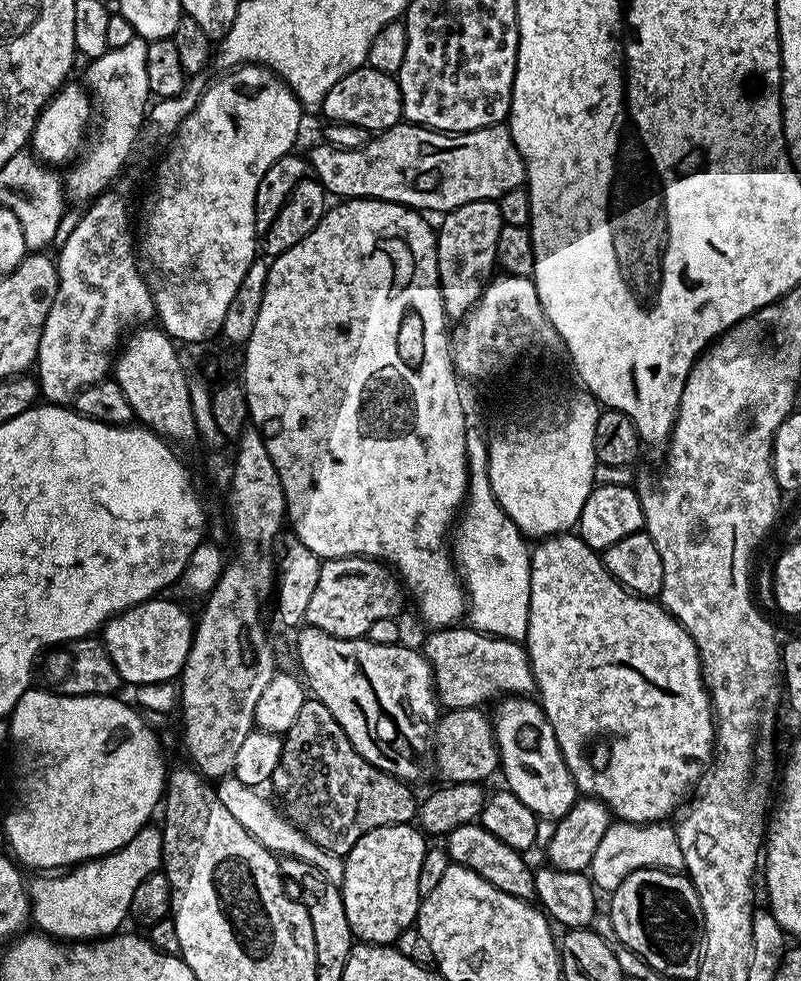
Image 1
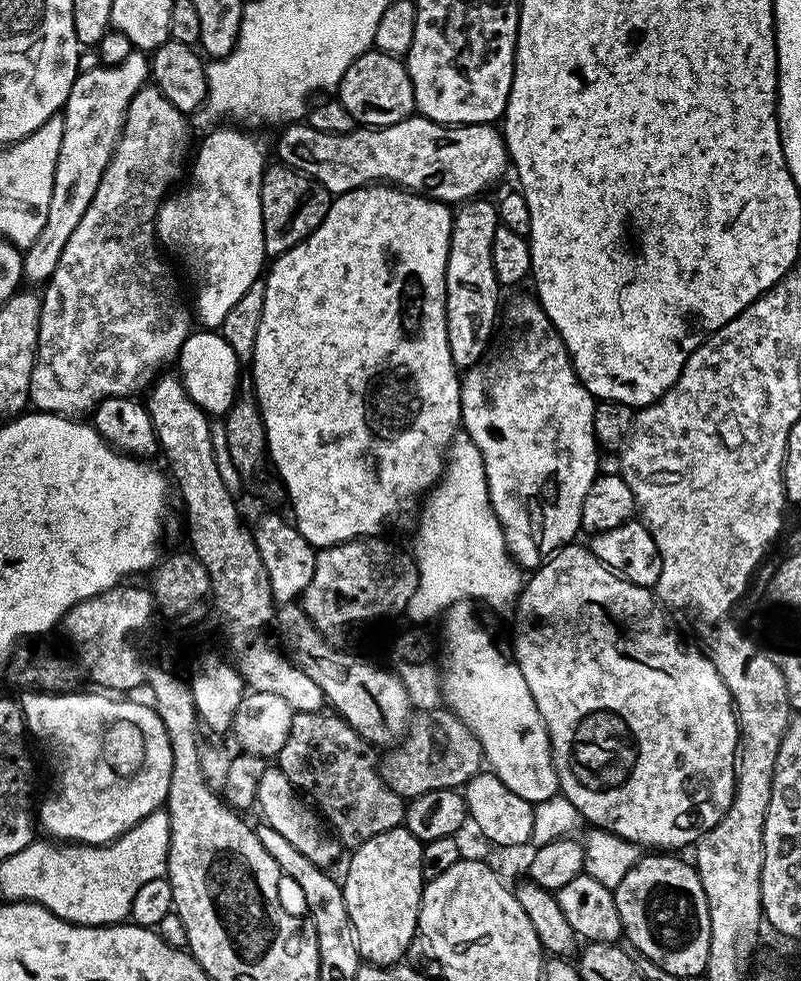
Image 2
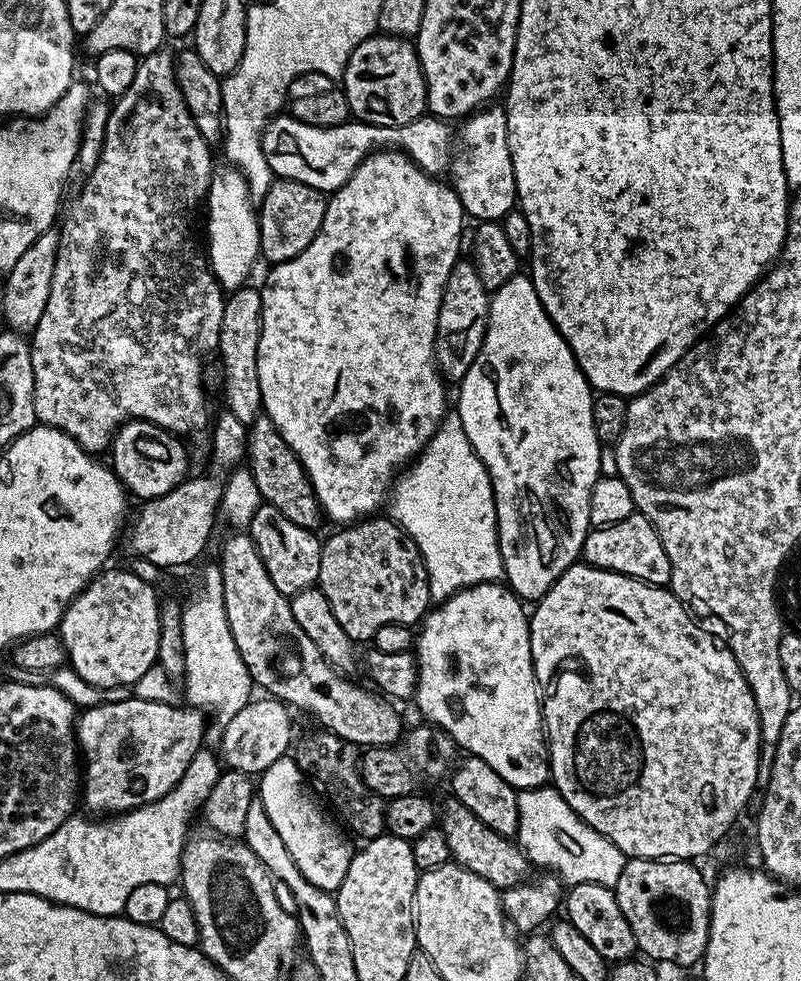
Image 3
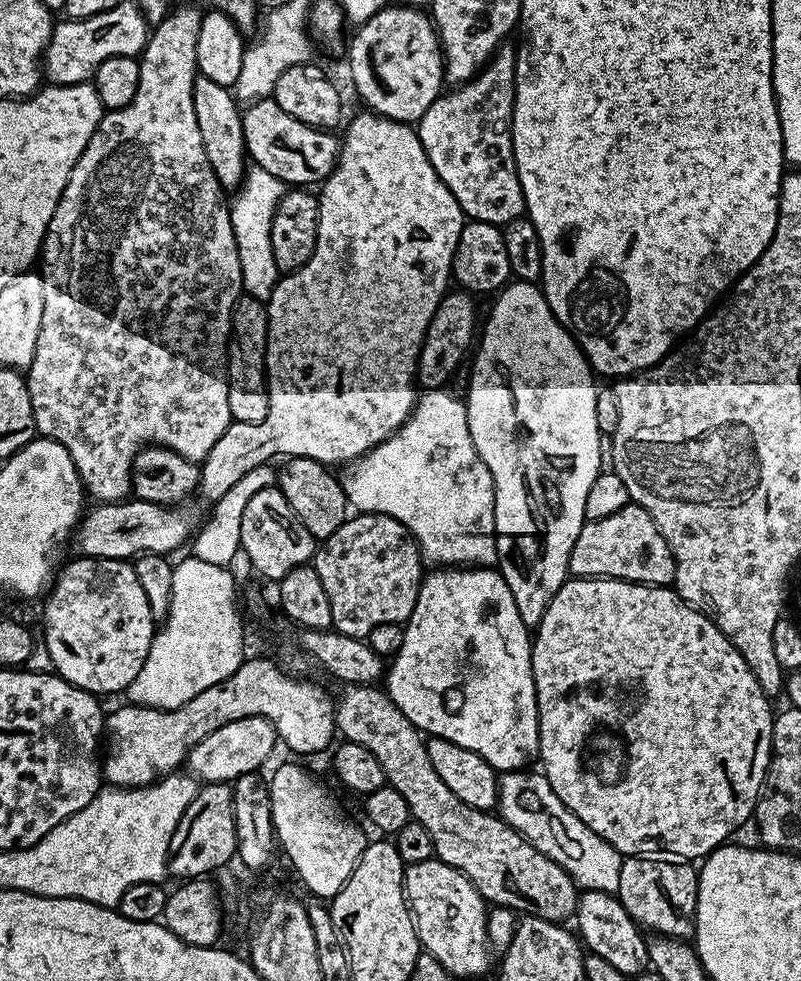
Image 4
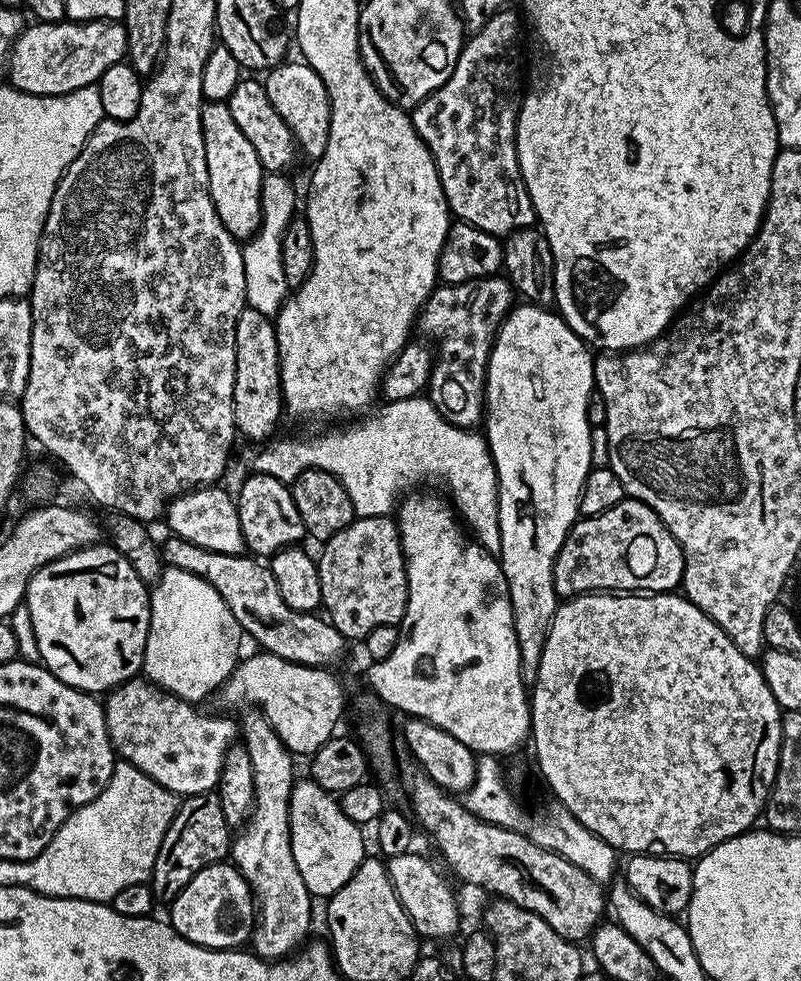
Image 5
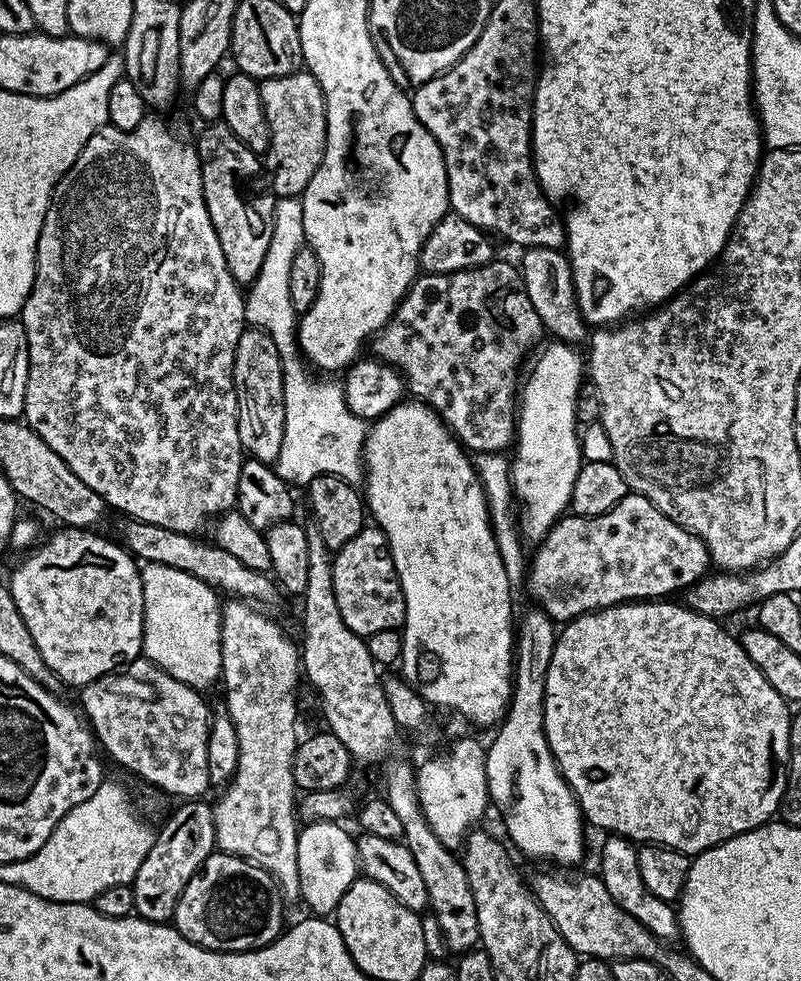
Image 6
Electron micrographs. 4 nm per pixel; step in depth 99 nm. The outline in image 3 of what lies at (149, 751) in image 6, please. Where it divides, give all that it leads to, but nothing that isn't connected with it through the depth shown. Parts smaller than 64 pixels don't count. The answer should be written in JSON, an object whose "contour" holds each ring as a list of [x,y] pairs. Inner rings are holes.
{"contour":[[[275,698],[263,699],[238,709],[229,718],[228,725],[220,736],[219,759],[233,772],[262,773],[270,766],[274,766],[278,758],[289,755],[293,747],[291,716],[293,713]]]}

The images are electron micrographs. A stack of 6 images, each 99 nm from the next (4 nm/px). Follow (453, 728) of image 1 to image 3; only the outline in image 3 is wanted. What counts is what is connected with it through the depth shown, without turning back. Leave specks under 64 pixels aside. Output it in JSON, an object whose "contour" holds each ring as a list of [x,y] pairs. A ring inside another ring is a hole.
{"contour":[[[420,722],[417,728],[409,727],[403,733],[402,739],[391,745],[378,748],[365,747],[360,754],[360,777],[366,782],[368,789],[374,794],[383,796],[385,801],[393,800],[399,796],[408,796],[421,786],[420,780],[436,780],[439,776],[447,777],[454,761],[457,759],[458,745],[438,727],[429,727],[427,723]]]}

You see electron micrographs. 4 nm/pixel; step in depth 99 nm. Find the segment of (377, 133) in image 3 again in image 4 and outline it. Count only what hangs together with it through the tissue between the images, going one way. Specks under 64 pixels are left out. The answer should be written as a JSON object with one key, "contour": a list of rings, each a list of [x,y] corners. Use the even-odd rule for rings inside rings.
{"contour":[[[271,98],[253,100],[242,112],[242,134],[244,135],[244,151],[250,157],[251,163],[257,168],[274,174],[274,178],[283,180],[288,186],[319,186],[324,179],[334,170],[336,159],[340,157],[341,141],[336,140],[331,131],[323,128],[311,128],[306,122],[298,122],[278,102]]]}

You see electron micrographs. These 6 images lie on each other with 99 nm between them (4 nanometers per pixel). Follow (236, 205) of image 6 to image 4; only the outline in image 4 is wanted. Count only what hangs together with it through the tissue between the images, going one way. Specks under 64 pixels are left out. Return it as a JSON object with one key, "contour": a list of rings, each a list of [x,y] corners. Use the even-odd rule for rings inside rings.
{"contour":[[[197,75],[194,82],[194,115],[198,117],[198,130],[202,133],[202,146],[206,146],[206,158],[210,158],[210,166],[221,189],[239,189],[244,183],[246,153],[242,134],[242,108],[233,89],[223,88],[218,86],[218,82]]]}

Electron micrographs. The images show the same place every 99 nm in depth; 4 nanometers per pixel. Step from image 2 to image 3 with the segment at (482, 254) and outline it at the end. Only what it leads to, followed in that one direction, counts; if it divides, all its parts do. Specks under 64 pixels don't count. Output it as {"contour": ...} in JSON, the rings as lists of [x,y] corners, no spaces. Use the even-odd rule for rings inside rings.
{"contour":[[[468,258],[457,260],[444,287],[436,327],[436,367],[445,381],[459,382],[466,378],[466,370],[474,366],[474,358],[478,358],[478,350],[484,345],[488,329],[489,299],[490,293],[486,286],[482,286],[476,265]]]}

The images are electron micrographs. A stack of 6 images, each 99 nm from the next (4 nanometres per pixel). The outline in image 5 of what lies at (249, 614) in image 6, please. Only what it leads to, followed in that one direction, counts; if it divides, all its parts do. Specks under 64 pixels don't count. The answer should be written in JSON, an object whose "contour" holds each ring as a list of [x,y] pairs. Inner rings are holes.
{"contour":[[[259,711],[247,713],[244,724],[242,720],[242,742],[250,754],[250,763],[254,765],[254,798],[252,812],[244,827],[235,833],[230,844],[230,860],[237,870],[244,875],[252,887],[255,907],[258,909],[256,926],[252,929],[250,948],[255,955],[264,960],[282,960],[297,951],[309,939],[308,927],[312,924],[312,903],[314,897],[306,890],[302,874],[298,874],[298,862],[294,862],[292,835],[290,834],[290,798],[292,797],[293,753],[280,741],[270,722]]]}

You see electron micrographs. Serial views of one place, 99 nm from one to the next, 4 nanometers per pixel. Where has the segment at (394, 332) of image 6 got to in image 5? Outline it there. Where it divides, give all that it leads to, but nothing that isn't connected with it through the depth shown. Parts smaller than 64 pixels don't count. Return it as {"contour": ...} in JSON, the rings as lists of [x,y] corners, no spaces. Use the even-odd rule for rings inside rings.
{"contour":[[[503,275],[483,276],[481,280],[471,280],[461,284],[441,283],[432,289],[428,300],[420,308],[418,317],[418,332],[434,343],[434,363],[432,376],[428,380],[427,391],[434,407],[440,409],[444,417],[454,426],[469,430],[477,427],[476,423],[486,416],[486,401],[484,399],[484,379],[488,373],[488,359],[492,353],[492,342],[500,323],[508,317],[514,307],[514,288]]]}

